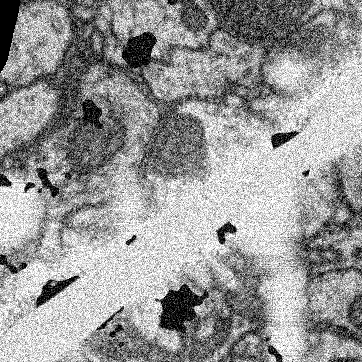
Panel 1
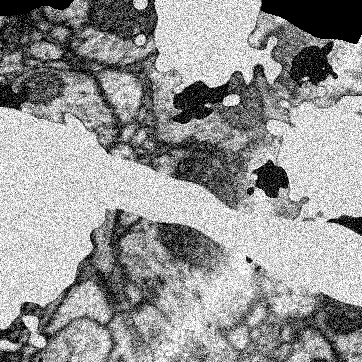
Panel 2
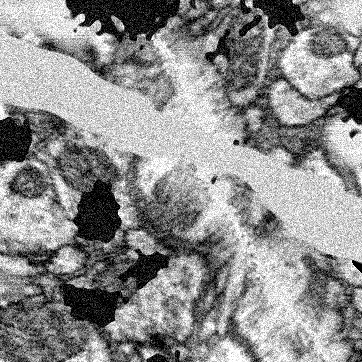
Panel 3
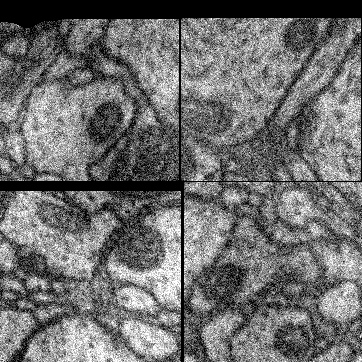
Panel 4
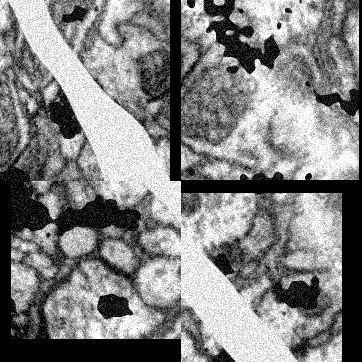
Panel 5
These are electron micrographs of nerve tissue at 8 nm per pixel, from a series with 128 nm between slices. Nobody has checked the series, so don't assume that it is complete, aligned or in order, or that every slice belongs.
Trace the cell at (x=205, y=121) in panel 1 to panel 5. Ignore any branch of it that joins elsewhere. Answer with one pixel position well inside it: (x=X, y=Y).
(x=204, y=211)

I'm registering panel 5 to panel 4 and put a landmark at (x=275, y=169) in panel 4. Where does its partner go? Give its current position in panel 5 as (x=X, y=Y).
(x=321, y=86)

